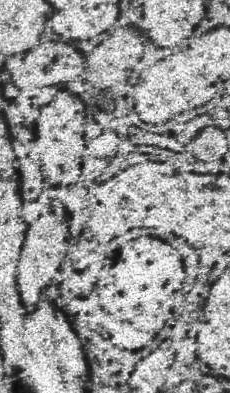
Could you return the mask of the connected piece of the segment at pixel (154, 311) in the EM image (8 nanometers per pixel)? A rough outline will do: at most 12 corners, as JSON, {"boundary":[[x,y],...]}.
{"boundary":[[158,238],[106,260],[74,308],[116,348],[146,348],[184,282]]}

